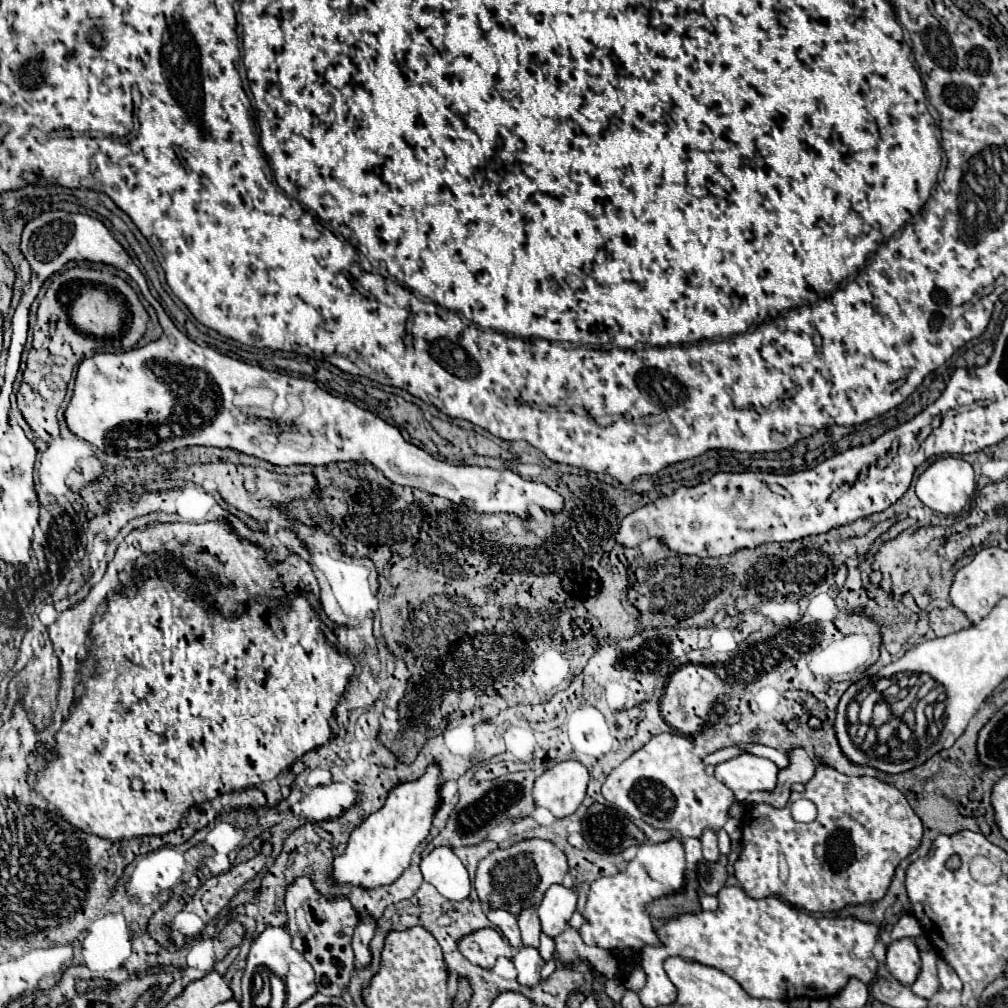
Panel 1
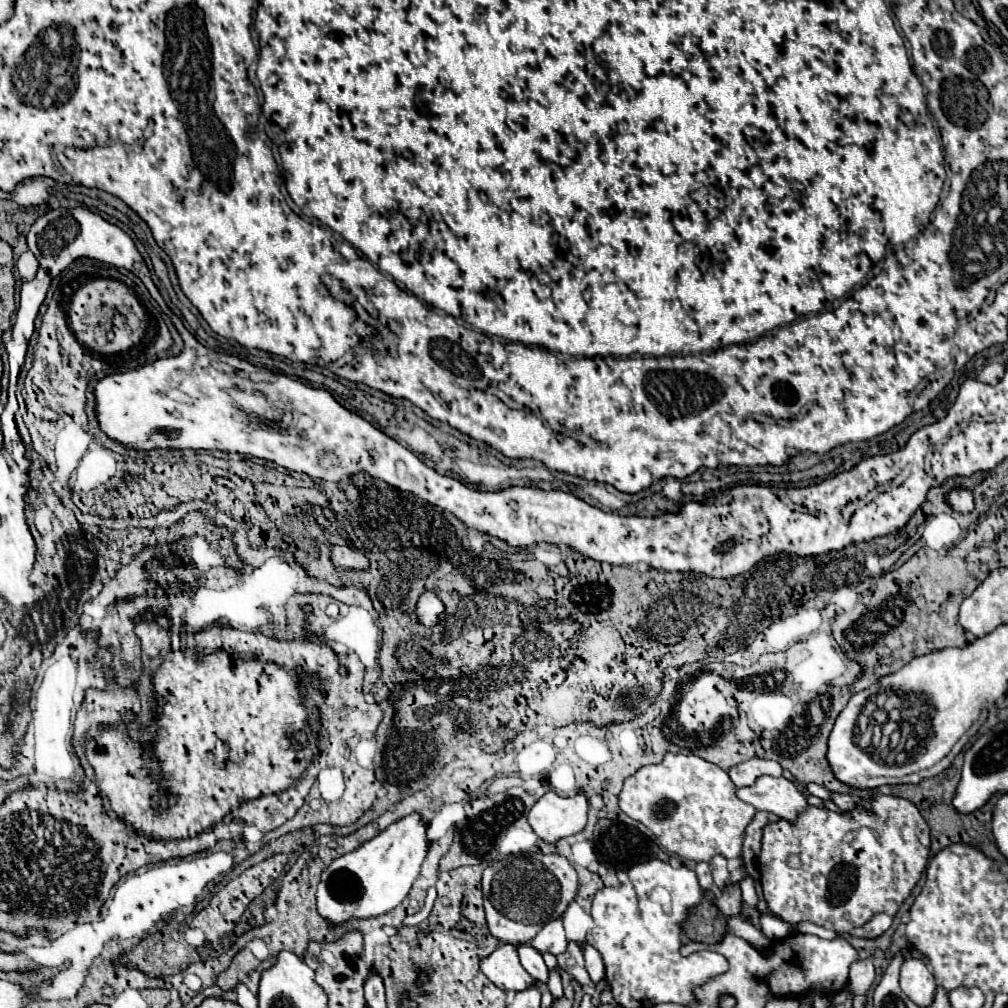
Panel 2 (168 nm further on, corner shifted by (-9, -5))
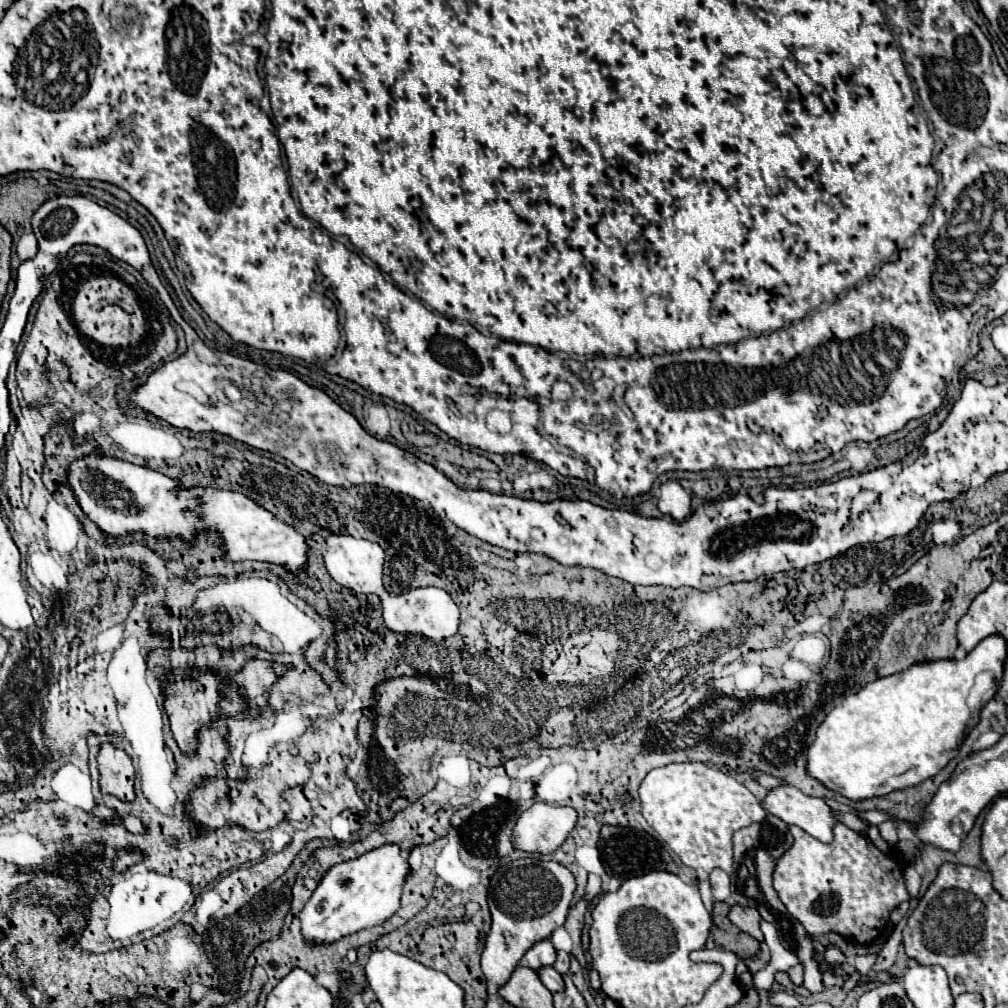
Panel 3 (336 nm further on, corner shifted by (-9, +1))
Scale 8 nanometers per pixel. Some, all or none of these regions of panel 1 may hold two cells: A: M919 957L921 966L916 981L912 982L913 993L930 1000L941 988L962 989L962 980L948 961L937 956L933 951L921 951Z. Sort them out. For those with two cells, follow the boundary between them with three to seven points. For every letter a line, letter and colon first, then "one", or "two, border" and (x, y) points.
A: two, border (937, 956), (935, 960), (936, 974), (941, 987)

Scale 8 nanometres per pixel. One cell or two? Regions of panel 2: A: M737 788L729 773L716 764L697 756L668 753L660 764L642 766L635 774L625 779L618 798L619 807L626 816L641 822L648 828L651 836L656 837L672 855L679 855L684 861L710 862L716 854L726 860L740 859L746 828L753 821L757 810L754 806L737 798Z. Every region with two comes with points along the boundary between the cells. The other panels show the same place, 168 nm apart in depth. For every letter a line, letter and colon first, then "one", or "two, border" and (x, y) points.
A: one

